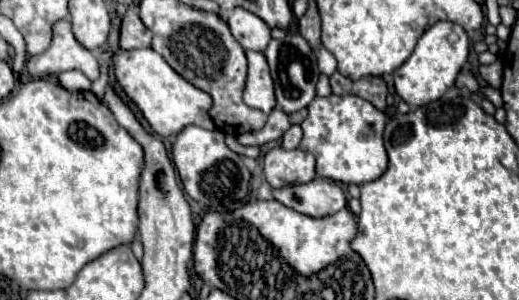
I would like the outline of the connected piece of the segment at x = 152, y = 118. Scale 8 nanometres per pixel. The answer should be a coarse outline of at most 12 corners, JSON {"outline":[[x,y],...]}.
{"outline":[[154,49],[114,53],[150,127],[216,129],[212,97]]}

